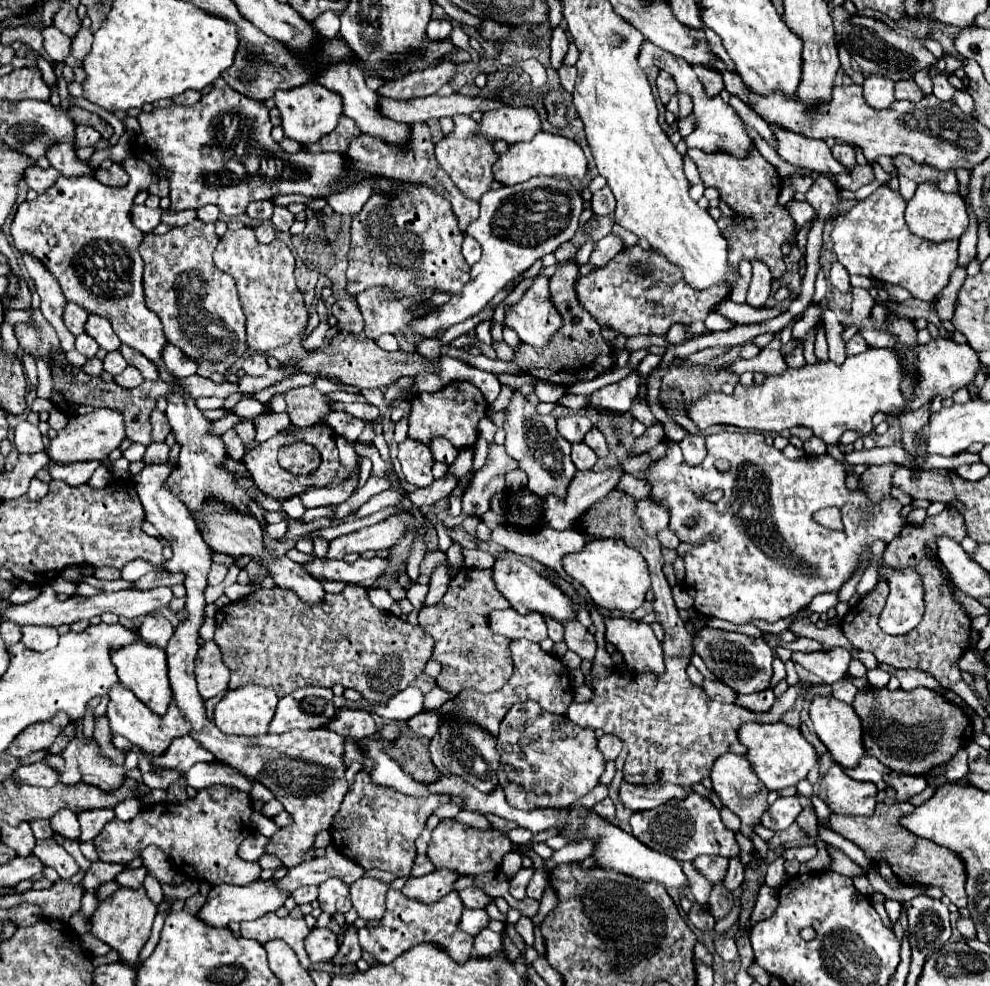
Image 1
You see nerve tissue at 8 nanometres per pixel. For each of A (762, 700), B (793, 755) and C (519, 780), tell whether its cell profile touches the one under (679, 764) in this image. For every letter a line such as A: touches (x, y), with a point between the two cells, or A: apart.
A: touches (754, 712)
B: touches (747, 722)
C: touches (577, 723)

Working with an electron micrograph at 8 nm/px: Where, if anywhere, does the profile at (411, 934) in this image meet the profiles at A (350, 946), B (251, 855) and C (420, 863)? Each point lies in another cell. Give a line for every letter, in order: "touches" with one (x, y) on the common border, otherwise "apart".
A: touches (359, 940)
B: apart
C: apart

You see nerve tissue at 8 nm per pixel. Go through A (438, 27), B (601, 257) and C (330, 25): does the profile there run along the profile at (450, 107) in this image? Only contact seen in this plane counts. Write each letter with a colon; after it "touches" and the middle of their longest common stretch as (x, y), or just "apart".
A: apart
B: apart
C: apart

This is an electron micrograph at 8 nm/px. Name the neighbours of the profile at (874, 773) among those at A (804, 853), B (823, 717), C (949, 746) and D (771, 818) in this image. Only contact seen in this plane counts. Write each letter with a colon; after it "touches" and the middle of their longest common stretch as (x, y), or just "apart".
A: apart
B: touches (855, 765)
C: touches (879, 761)
D: apart

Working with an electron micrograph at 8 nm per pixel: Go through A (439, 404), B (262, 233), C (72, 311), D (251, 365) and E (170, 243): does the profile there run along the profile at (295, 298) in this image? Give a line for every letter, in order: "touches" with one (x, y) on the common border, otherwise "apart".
A: apart
B: touches (259, 240)
C: apart
D: touches (258, 351)
E: touches (236, 291)

